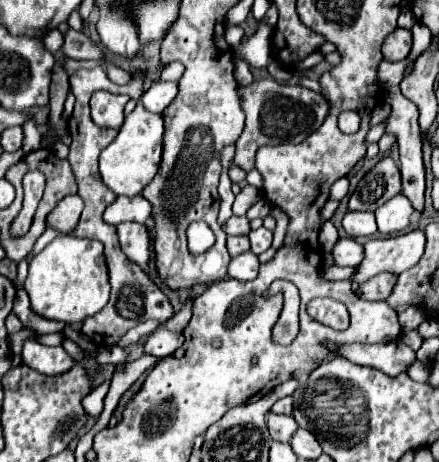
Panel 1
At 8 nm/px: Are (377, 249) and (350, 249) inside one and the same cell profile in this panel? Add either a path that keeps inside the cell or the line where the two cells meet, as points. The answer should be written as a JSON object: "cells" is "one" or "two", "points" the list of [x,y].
{"cells":"two","points":[[356,267],[358,267],[359,264],[361,264],[363,258],[365,257],[363,242]]}

